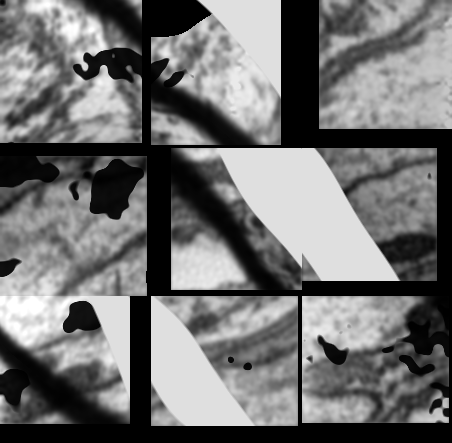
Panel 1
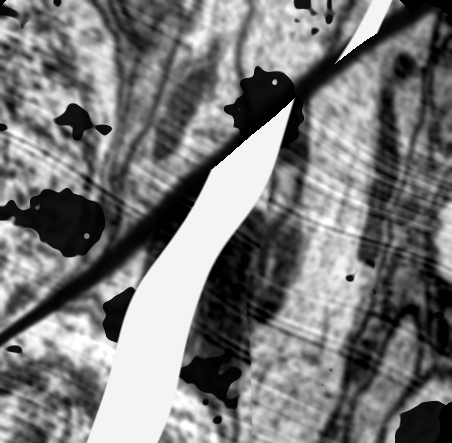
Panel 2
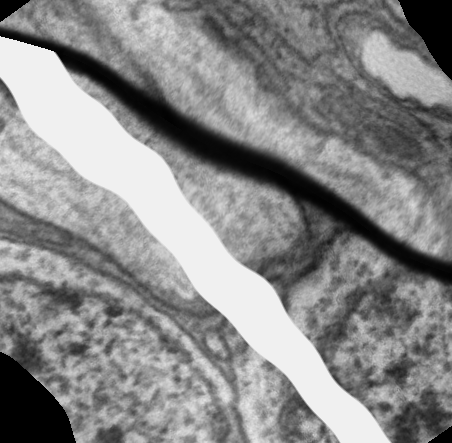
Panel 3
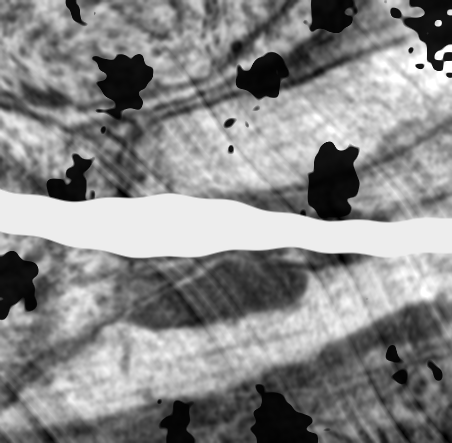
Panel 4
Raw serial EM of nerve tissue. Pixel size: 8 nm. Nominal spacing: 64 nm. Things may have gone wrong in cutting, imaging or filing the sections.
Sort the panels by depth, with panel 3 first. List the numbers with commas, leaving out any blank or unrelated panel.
3, 4, 1, 2

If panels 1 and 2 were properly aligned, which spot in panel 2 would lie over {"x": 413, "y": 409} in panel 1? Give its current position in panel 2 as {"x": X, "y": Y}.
{"x": 433, "y": 298}

